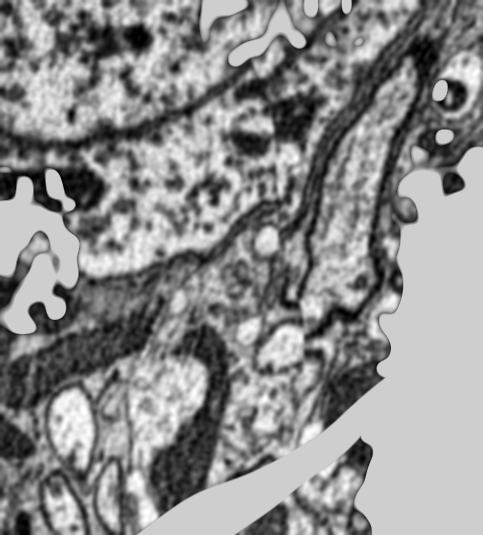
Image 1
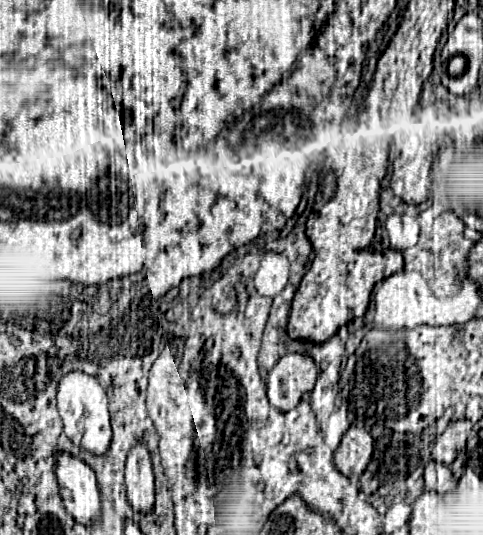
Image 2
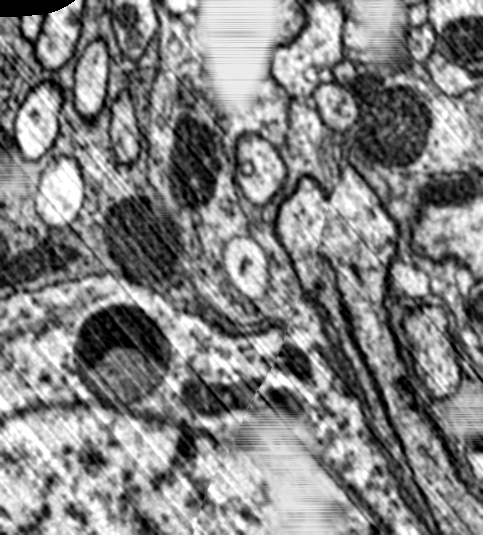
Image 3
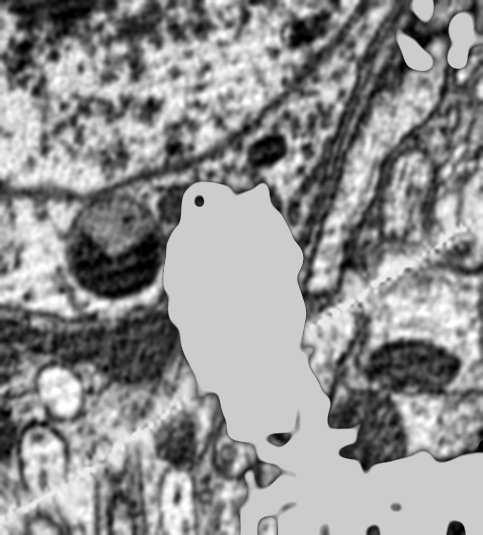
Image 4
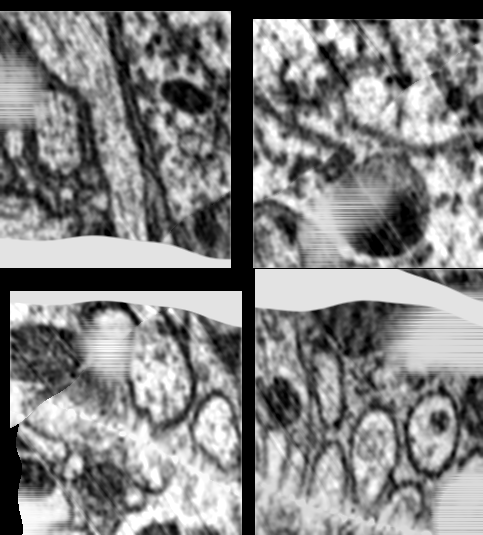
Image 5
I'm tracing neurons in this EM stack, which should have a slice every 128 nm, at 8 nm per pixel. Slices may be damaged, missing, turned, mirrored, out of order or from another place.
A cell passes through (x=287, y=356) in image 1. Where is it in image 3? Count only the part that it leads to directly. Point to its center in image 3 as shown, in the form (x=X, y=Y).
(x=267, y=174)

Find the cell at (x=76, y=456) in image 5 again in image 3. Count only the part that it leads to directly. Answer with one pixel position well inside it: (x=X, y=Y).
(x=419, y=41)

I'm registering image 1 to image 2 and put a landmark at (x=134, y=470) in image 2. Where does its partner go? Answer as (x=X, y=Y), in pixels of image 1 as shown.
(x=108, y=466)

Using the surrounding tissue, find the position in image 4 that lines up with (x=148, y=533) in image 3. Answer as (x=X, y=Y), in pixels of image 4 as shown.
(x=133, y=65)

